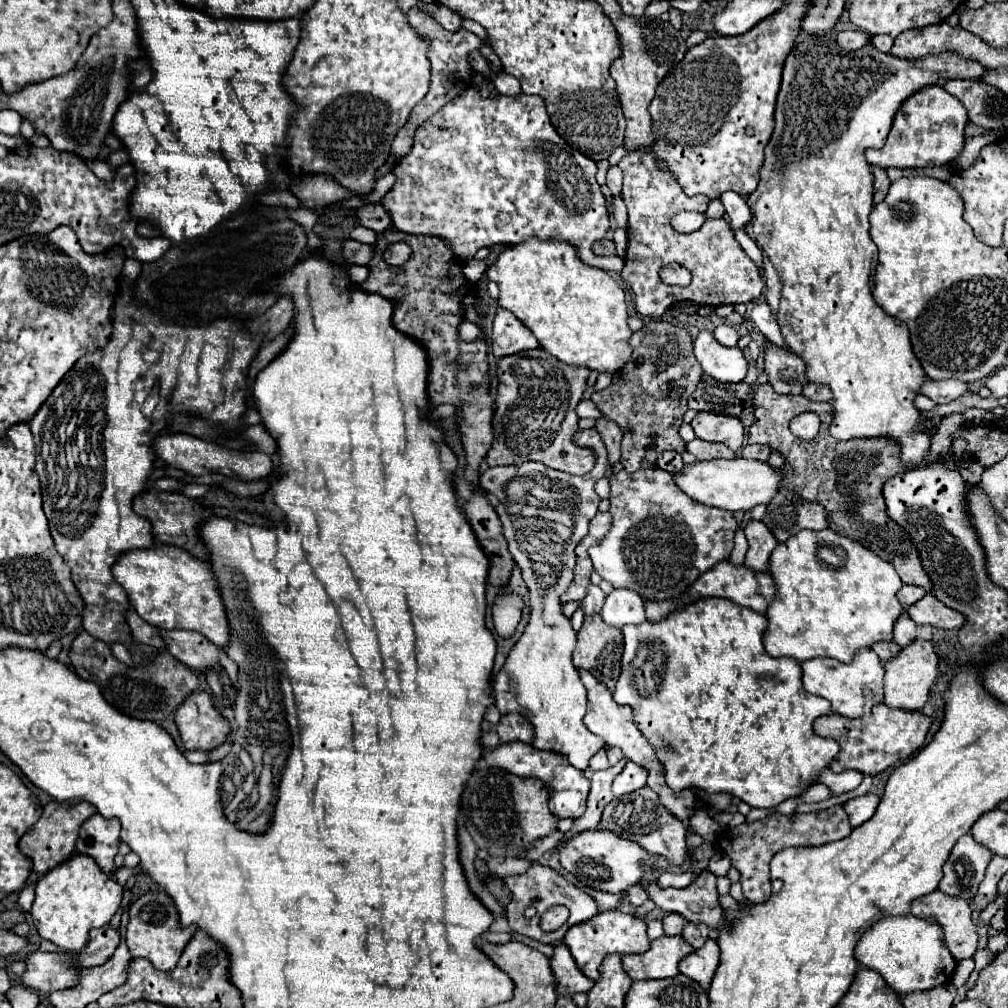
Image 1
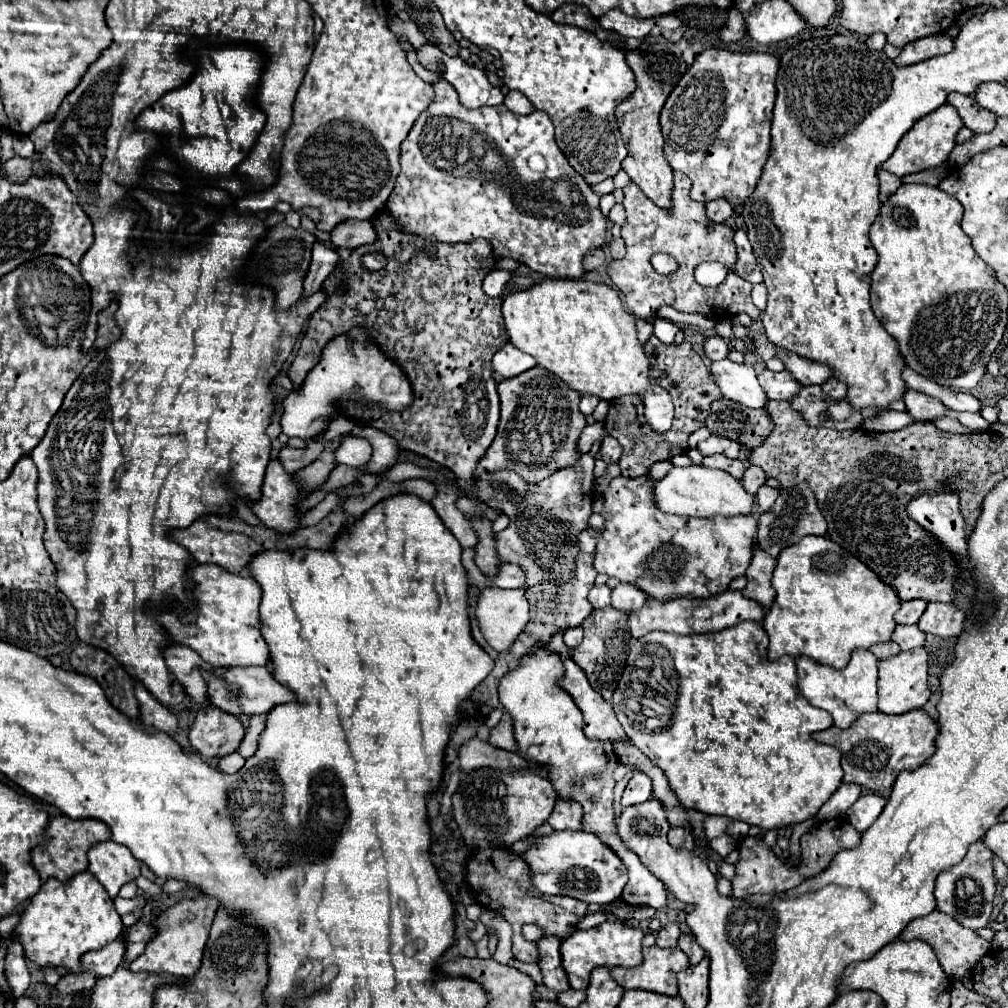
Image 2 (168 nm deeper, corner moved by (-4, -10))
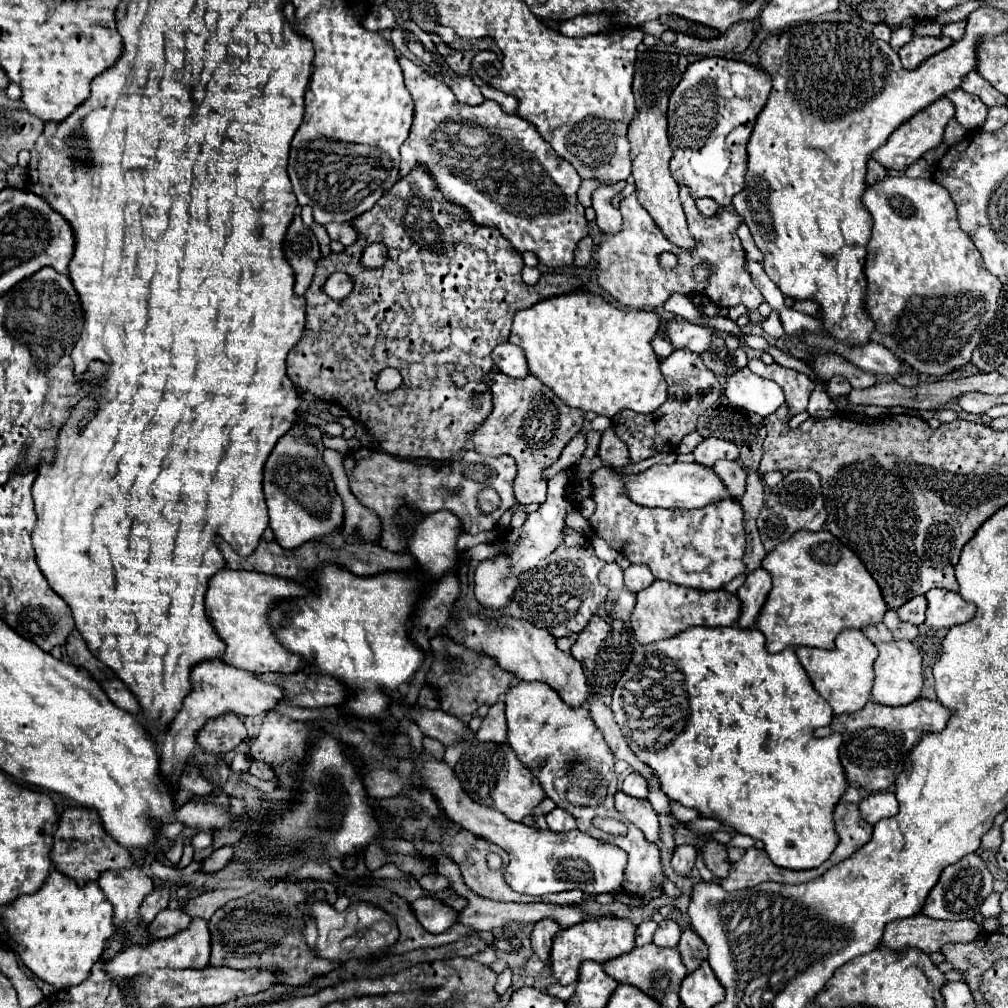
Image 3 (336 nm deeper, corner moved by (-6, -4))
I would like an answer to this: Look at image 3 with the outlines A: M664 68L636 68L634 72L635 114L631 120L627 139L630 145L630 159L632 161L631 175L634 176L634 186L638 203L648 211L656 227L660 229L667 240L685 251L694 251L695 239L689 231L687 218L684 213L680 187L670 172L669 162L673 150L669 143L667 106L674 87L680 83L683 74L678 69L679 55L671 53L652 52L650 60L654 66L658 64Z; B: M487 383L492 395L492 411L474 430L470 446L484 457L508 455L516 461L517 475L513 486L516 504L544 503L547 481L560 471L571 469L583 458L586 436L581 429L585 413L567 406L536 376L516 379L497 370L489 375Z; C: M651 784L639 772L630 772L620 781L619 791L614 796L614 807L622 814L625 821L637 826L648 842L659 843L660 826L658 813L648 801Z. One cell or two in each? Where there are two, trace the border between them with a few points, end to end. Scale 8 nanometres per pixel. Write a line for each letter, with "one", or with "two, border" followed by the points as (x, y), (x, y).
A: one
B: two, border (580, 433), (563, 448), (555, 462), (551, 463), (542, 472), (542, 478), (546, 481)
C: two, border (619, 791), (621, 790), (634, 797), (647, 799)

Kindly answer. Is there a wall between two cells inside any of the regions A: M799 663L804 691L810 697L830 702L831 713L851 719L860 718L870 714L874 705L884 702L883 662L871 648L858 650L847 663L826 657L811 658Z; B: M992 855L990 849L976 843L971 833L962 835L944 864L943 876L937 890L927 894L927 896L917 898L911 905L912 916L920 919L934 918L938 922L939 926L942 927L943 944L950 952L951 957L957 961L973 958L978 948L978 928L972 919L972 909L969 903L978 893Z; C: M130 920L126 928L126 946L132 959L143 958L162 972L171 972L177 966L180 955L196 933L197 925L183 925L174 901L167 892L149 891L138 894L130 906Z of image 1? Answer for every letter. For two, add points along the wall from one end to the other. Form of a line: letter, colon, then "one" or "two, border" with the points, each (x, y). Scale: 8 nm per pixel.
A: one
B: two, border (937, 889), (951, 896), (962, 897), (968, 903)
C: one

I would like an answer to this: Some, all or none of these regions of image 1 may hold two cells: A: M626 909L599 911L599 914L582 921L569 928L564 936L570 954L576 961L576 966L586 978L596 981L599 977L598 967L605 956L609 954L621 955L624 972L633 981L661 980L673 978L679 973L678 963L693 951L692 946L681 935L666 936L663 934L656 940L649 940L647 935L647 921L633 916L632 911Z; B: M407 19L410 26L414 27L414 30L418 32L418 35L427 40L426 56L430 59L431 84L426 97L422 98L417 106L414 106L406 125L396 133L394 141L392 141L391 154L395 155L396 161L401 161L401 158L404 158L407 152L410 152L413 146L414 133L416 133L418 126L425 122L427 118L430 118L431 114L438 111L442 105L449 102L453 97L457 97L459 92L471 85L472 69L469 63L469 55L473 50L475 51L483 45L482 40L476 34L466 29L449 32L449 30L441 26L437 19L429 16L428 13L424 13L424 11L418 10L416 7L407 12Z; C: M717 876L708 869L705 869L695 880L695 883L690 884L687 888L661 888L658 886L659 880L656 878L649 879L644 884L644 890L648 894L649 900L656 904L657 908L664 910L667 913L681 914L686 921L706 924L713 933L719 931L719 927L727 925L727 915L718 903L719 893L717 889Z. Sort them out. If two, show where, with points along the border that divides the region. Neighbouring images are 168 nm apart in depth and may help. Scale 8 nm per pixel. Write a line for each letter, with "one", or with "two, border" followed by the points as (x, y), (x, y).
A: two, border (651, 941), (649, 948), (645, 951), (626, 953), (621, 956)
B: one
C: one

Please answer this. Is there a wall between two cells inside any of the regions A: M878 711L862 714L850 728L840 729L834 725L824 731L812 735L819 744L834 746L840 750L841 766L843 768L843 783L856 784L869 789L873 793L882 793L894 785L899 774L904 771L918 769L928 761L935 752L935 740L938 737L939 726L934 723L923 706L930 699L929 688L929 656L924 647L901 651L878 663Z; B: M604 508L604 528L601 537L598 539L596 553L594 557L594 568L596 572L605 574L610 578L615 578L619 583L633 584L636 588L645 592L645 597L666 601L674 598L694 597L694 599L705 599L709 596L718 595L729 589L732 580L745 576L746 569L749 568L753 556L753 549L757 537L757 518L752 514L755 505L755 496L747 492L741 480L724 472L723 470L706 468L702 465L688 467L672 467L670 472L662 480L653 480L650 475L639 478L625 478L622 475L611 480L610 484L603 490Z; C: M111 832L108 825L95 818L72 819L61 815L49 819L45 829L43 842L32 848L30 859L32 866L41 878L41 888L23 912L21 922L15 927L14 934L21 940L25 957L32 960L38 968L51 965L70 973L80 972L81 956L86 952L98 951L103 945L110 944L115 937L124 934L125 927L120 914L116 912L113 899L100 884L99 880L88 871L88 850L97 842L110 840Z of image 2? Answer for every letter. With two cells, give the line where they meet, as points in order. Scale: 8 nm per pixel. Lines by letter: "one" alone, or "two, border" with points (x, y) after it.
A: two, border (922, 709), (910, 709), (898, 714), (878, 711)
B: two, border (655, 481), (652, 490), (654, 502), (668, 513), (697, 517), (752, 515)
C: two, border (87, 869), (77, 872), (64, 881), (56, 877), (48, 877), (42, 883)

